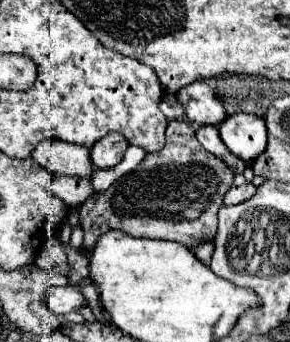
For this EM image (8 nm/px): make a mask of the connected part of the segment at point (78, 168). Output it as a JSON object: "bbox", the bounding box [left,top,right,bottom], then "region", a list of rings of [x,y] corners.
{"bbox":[31,139,91,175],"region":[[[49,139],[35,147],[31,153],[31,159],[35,159],[39,165],[53,173],[67,173],[67,175],[91,175],[91,159],[89,149],[63,143],[61,139]]]}

